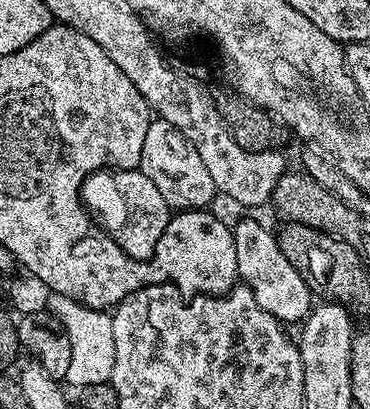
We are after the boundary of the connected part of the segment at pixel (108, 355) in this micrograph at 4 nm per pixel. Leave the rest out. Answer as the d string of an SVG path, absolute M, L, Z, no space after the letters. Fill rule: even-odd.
M52 292L46 301L47 311L61 321L66 330L66 336L69 337L70 359L68 372L66 373L66 382L72 384L75 389L85 385L103 384L110 380L113 371L114 362L114 340L111 315L108 312L94 310L92 307L81 305L73 301L64 294Z

